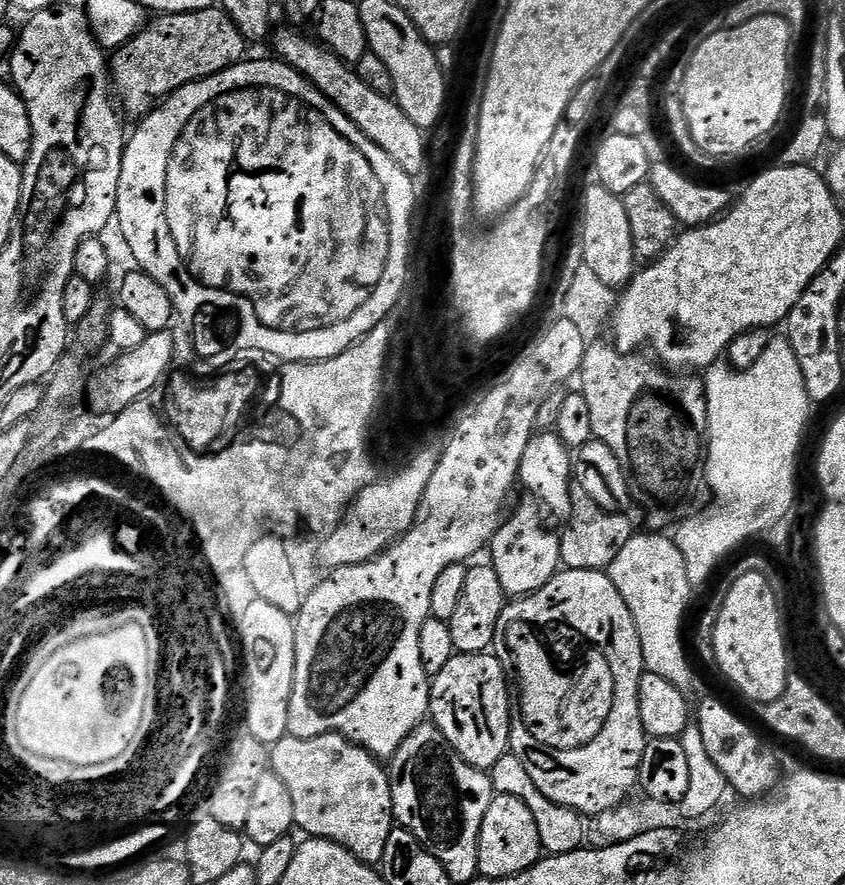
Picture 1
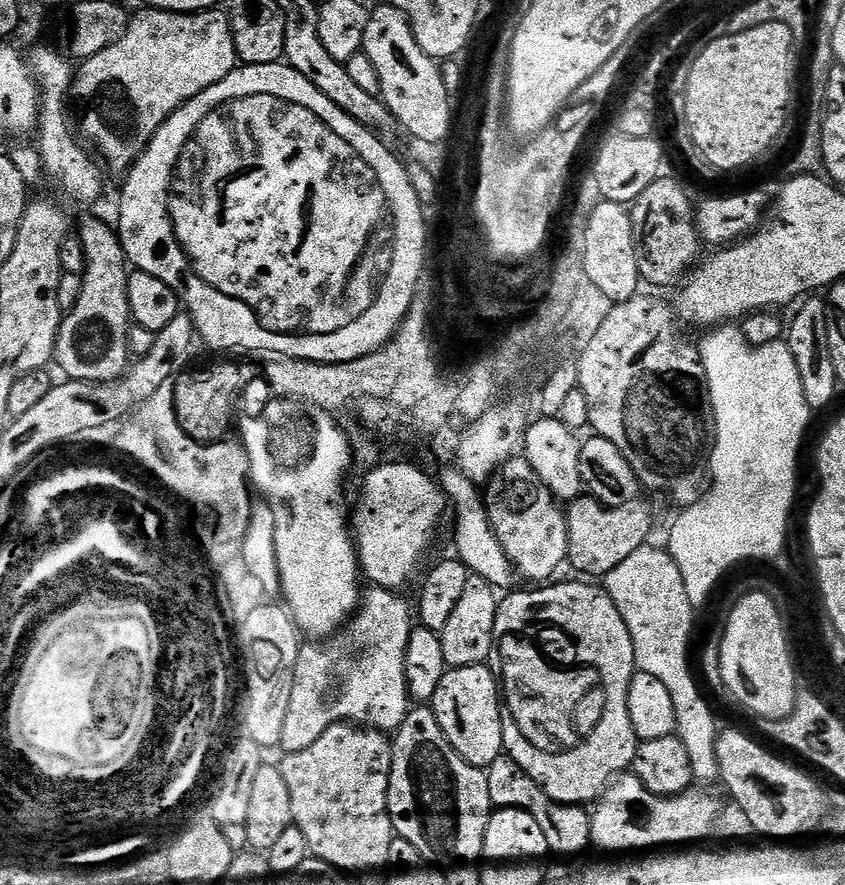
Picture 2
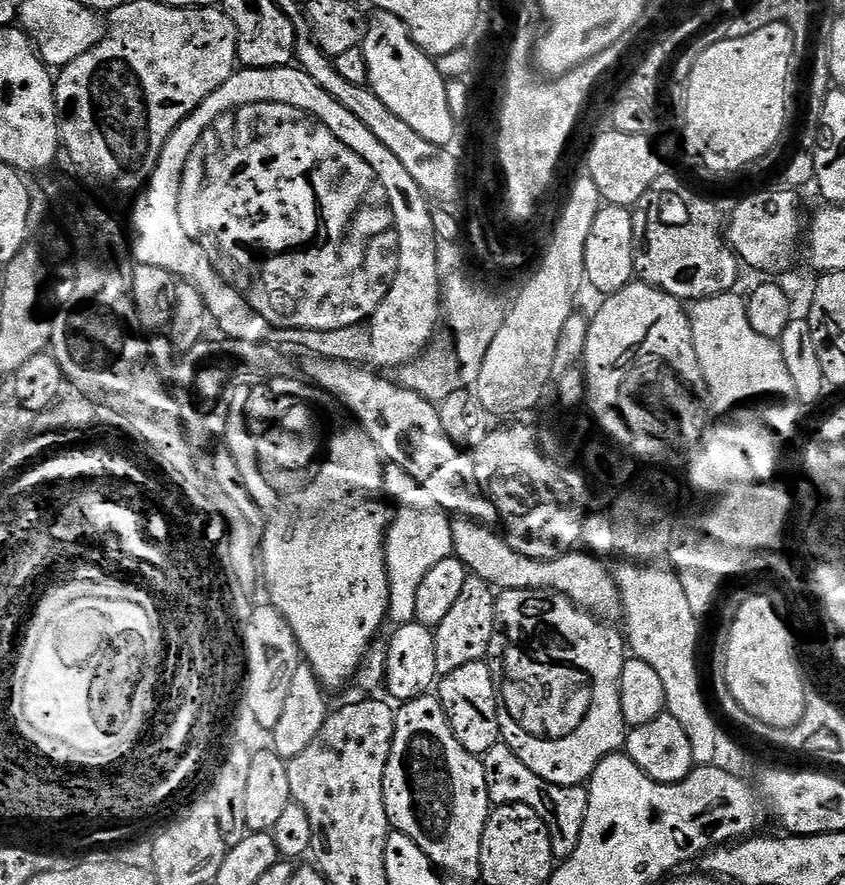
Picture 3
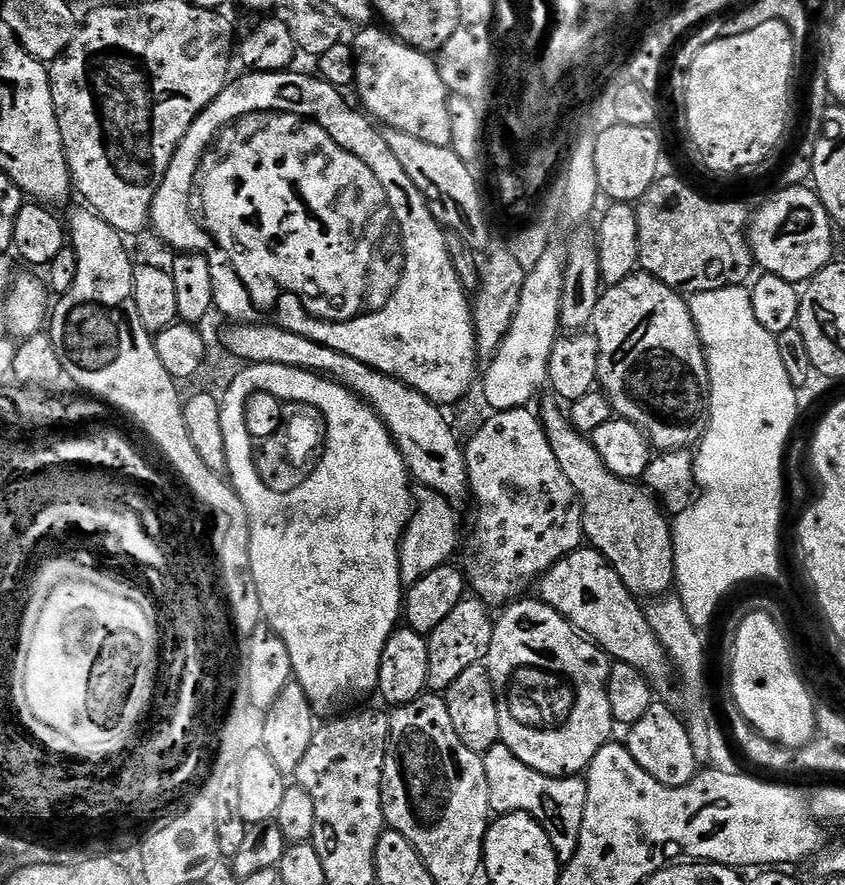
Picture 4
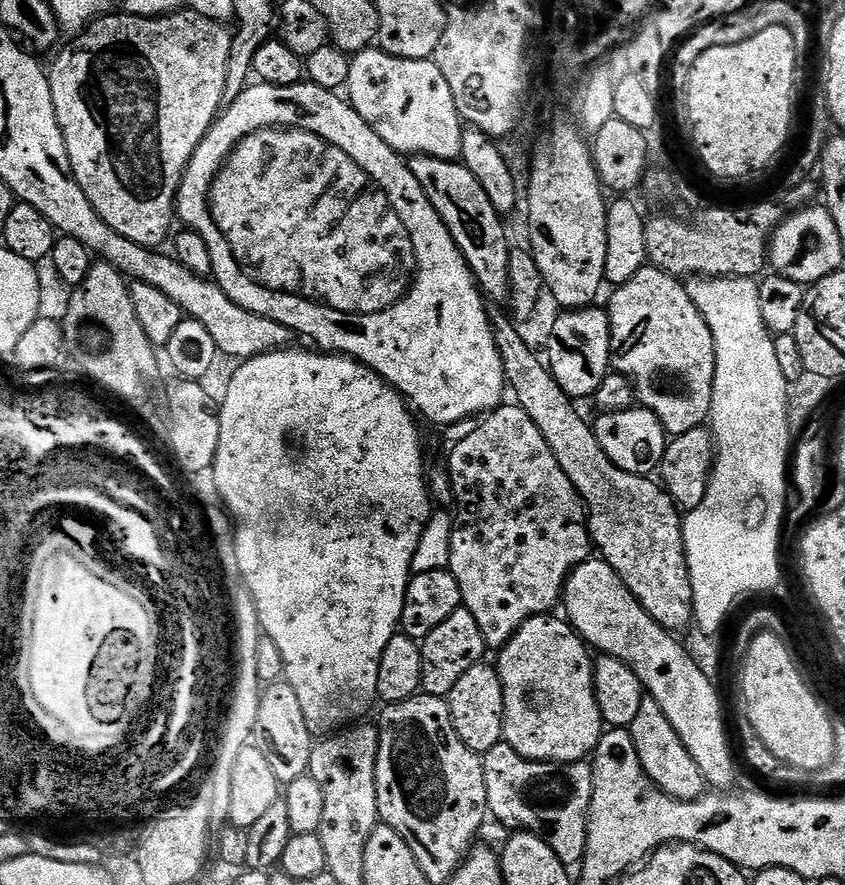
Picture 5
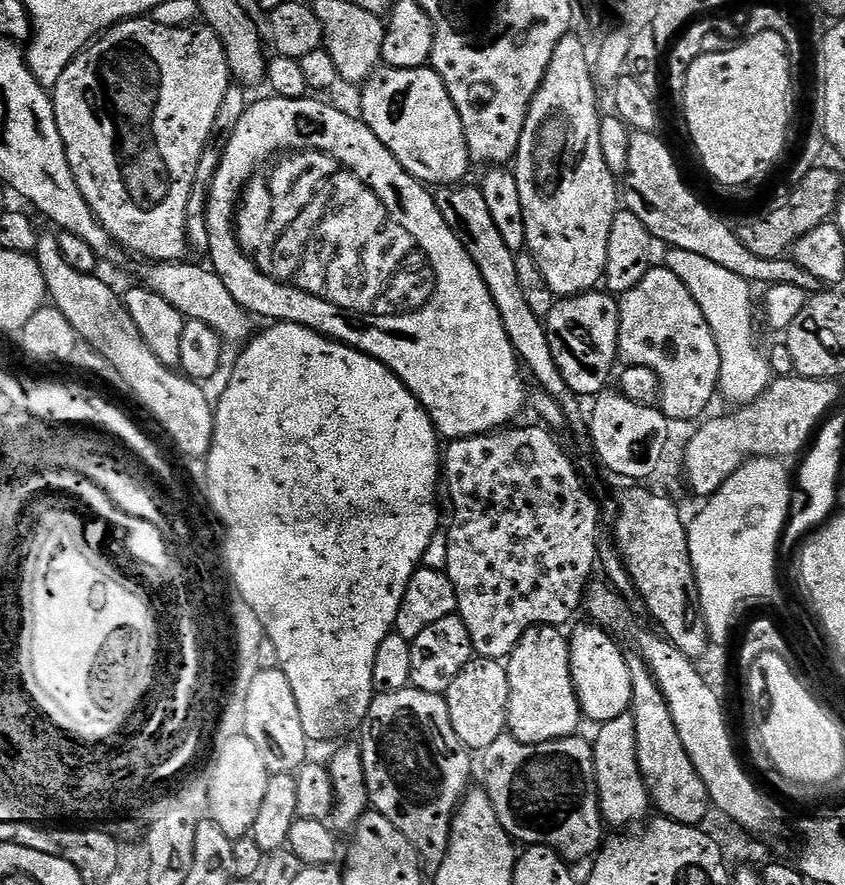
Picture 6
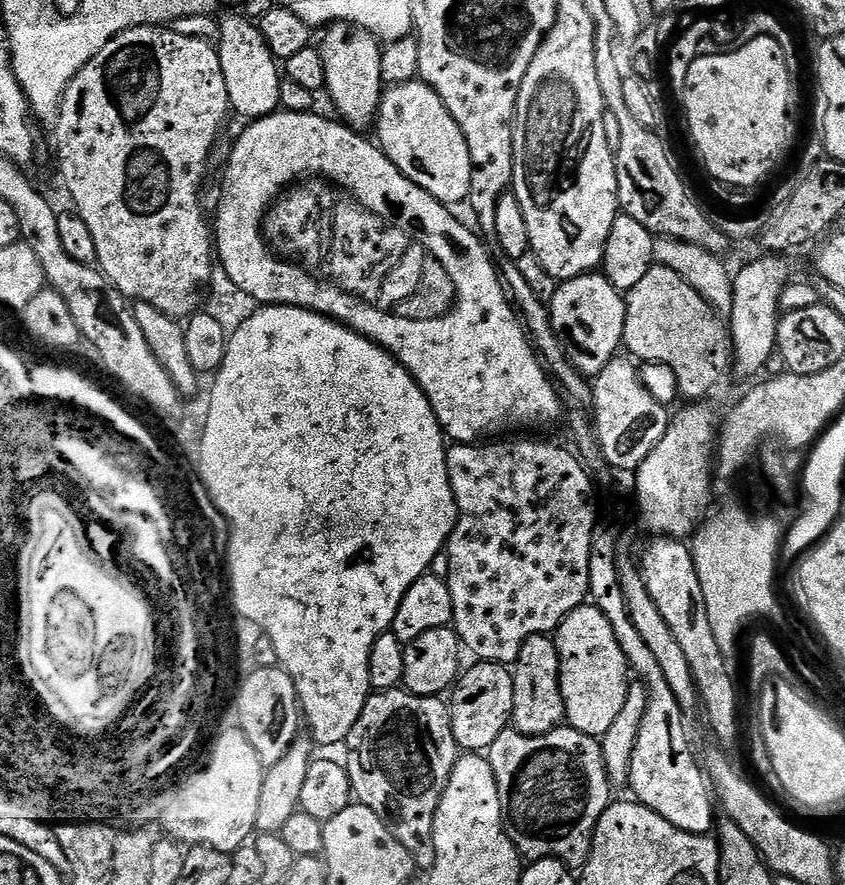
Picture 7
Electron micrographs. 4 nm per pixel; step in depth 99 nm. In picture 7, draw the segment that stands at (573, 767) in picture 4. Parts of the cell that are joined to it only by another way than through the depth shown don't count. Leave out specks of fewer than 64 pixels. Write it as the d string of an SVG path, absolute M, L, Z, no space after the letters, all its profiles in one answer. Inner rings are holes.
M551 635L531 636L520 648L514 667L514 710L512 724L524 736L541 736L565 723L560 689L560 659Z

